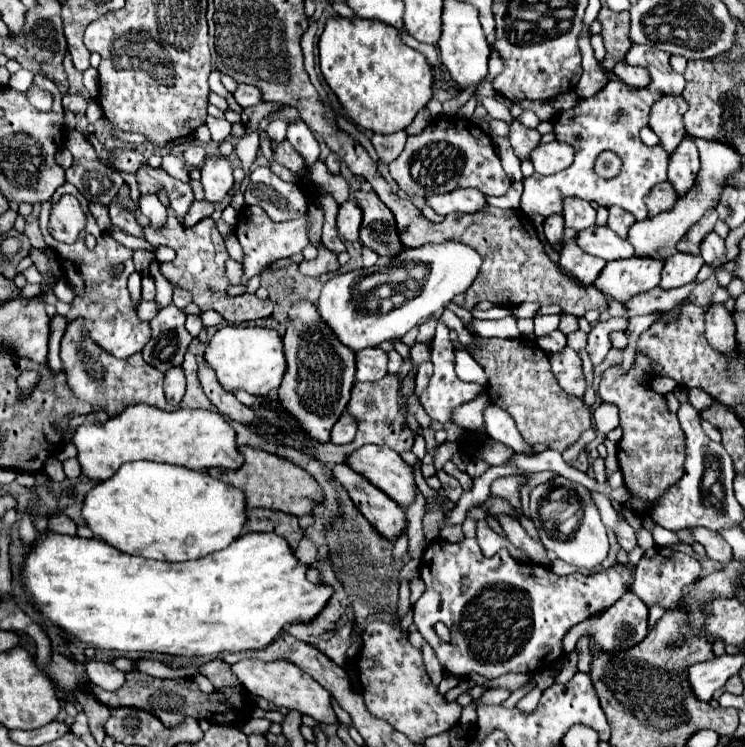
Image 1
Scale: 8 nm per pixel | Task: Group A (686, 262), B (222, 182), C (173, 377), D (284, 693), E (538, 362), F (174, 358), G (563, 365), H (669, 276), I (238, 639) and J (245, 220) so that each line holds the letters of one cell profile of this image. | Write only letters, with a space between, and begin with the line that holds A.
A H
B
C
D
E
F
G
I
J

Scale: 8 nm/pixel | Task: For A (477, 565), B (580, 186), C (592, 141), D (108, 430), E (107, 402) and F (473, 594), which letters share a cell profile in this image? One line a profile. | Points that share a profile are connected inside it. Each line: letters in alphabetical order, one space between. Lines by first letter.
A F
B C
D
E

